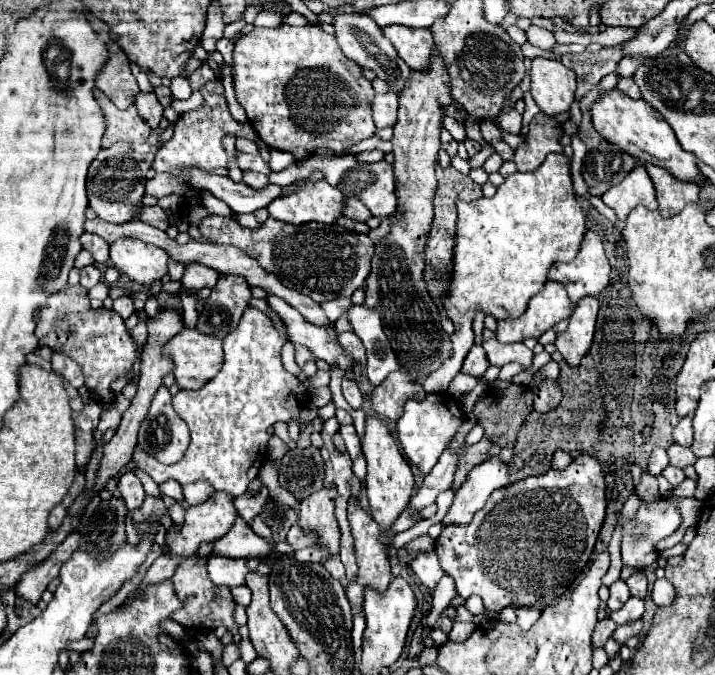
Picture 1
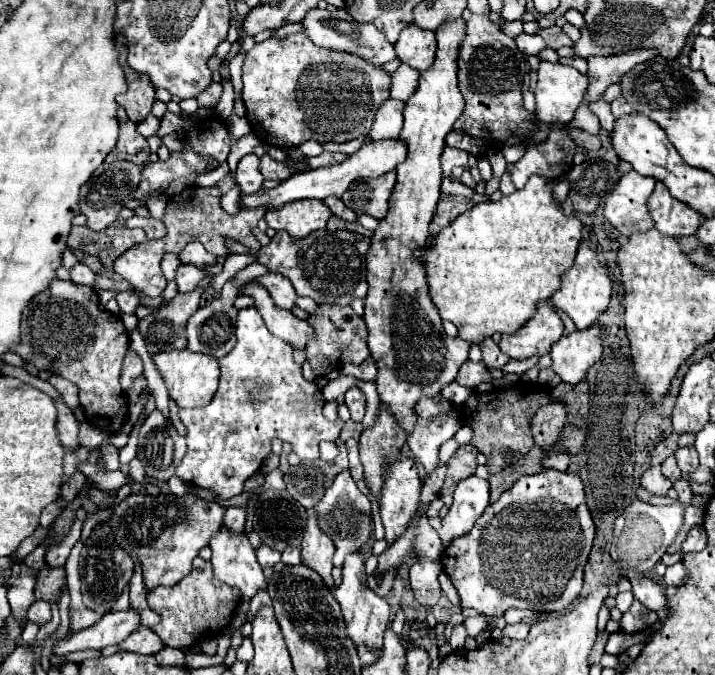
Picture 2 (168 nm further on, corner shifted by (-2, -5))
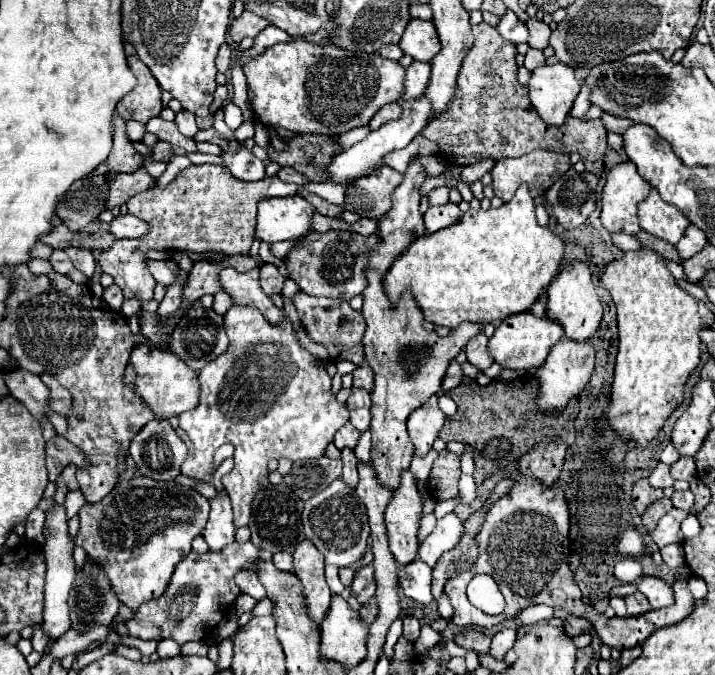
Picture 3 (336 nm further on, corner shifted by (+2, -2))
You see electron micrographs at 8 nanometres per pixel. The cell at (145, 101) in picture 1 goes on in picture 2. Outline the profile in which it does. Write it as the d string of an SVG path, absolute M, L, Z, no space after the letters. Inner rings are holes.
M148 115L148 119L144 119L144 121L136 127L136 131L138 131L142 137L150 137L150 135L156 135L158 127L160 127L160 121L158 121L154 115Z

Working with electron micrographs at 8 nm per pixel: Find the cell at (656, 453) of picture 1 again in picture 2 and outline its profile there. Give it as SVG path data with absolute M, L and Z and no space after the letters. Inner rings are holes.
M650 467L644 475L642 475L642 483L640 483L646 491L650 491L652 495L666 495L668 489L672 487L672 483L668 483L668 479L664 479L664 475L660 473L660 467Z

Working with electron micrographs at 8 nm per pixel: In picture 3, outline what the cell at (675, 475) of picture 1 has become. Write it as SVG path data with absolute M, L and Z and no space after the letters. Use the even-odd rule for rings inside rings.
M686 490L686 492L674 492L672 502L674 502L674 508L680 508L680 510L688 512L692 508L692 504L694 504L694 494L690 490Z

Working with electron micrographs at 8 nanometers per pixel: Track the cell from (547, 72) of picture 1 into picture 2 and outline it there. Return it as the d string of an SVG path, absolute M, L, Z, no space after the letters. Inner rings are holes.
M542 61L536 85L536 115L542 123L568 125L582 103L588 77L574 67Z

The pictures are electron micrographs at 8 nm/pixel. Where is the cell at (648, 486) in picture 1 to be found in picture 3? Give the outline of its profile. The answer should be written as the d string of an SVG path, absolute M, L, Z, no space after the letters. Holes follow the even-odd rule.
M662 498L662 500L656 500L654 504L650 504L642 516L642 524L648 532L654 530L654 526L658 524L658 520L668 512L672 510L672 500L670 498Z

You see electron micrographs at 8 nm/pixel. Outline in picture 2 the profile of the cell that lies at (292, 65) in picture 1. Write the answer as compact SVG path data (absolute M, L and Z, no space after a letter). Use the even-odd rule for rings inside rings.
M304 33L290 35L284 41L266 39L254 45L246 53L242 81L246 119L260 143L270 147L296 147L298 133L318 143L344 143L352 139L352 133L364 133L364 137L370 133L372 139L394 139L402 131L404 103L390 99L390 75L354 53L322 49Z

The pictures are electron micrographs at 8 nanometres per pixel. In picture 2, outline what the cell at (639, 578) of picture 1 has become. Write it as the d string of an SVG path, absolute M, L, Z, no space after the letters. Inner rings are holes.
M648 577L632 579L632 593L634 593L634 597L636 597L640 603L644 603L648 609L660 611L660 609L666 607L664 589L662 589L654 579L648 579Z

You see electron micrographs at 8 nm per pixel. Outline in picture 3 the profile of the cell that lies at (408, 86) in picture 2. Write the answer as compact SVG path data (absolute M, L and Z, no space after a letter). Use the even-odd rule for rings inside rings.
M412 62L406 68L406 80L404 80L404 92L402 100L420 98L426 90L426 84L430 80L430 64L424 62Z

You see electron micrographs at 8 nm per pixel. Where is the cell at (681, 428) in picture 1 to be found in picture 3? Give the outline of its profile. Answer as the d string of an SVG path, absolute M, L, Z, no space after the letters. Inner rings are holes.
M680 456L672 464L672 478L676 480L694 480L696 478L696 462L690 456Z

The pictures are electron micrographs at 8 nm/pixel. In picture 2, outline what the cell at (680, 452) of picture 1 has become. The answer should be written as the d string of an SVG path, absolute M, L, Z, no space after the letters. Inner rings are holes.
M674 455L668 457L668 459L662 463L662 475L664 475L666 479L670 479L672 483L682 477L682 473L680 473L680 469L678 469L678 465L676 465L676 457L674 457Z

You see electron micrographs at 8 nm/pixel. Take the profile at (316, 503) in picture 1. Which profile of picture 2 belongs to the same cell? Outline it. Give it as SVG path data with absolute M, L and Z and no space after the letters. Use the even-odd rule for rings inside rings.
M310 515L302 537L302 563L314 569L330 589L334 589L332 555L334 555L334 543L320 531L316 517Z

